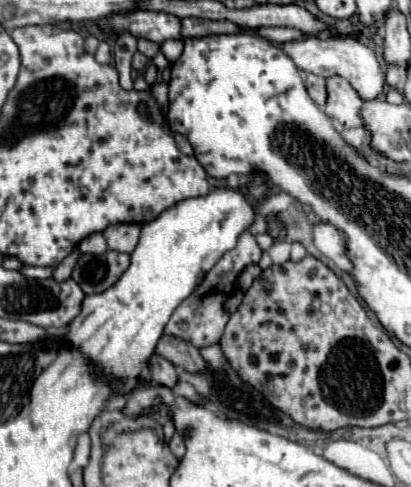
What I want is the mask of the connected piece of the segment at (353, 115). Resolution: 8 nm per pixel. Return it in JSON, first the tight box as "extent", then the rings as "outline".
{"extent":[325,77,365,129],"outline":[[[329,77],[327,79],[329,99],[325,105],[325,113],[339,121],[341,129],[357,129],[363,127],[363,105],[365,99],[351,87],[351,83],[343,77]]]}

